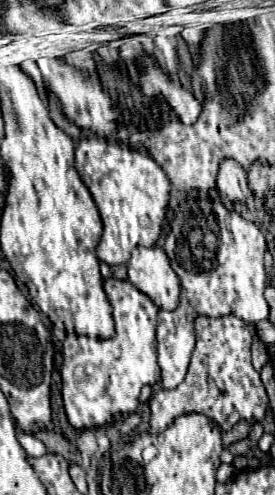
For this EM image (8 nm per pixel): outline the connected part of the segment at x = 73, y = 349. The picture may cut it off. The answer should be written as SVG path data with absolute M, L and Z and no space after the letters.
M111 277L105 281L105 293L113 305L113 317L115 317L115 331L117 335L113 339L89 339L79 335L67 335L63 343L63 367L61 367L61 379L63 379L63 405L69 423L75 429L93 429L101 427L101 409L103 417L113 413L135 413L139 407L139 395L143 385L155 385L159 379L159 365L157 365L157 313L159 307L133 283L119 281Z

